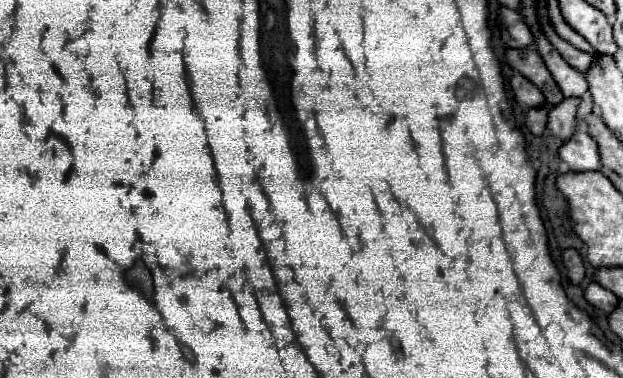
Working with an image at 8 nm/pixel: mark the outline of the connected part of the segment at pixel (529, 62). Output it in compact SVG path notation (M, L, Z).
M522 48L522 50L508 50L508 62L514 70L522 72L530 82L534 82L544 94L550 104L560 104L564 100L562 90L554 82L550 70L546 68L540 52L536 48Z

